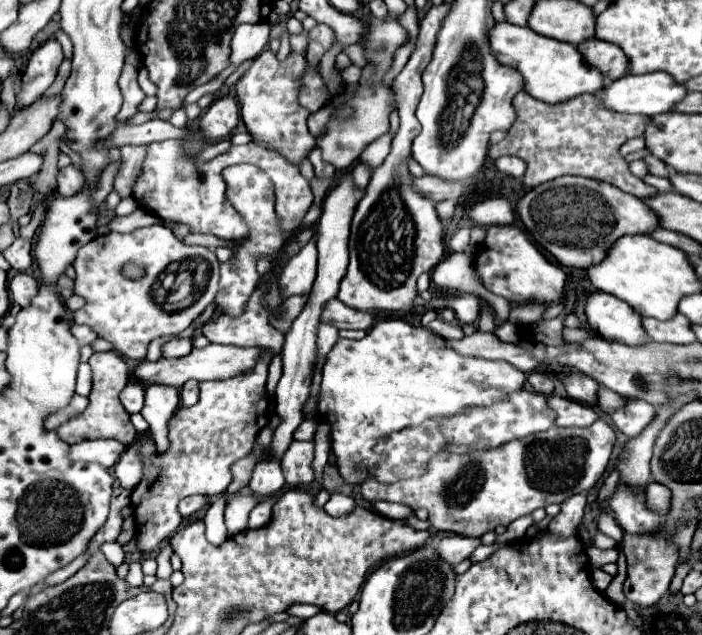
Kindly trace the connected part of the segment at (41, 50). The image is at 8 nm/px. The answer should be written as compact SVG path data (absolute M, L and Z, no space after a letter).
M56 39L46 41L32 53L28 67L22 75L22 91L16 97L16 111L32 105L54 83L62 59L62 47Z

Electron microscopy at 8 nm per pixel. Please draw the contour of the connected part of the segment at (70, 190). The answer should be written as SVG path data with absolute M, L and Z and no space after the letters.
M62 167L58 173L58 193L64 197L76 195L84 187L84 175L78 167Z

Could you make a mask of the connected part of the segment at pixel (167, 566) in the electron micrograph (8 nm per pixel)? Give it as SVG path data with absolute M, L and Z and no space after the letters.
M170 544L166 545L159 552L157 561L156 577L162 577L162 579L168 579L172 575L172 566L170 563L170 557L173 554L173 550Z

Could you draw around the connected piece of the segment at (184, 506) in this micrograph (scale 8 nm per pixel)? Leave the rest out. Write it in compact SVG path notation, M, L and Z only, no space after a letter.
M194 495L194 497L182 499L178 507L180 507L180 513L182 513L184 517L190 517L192 513L200 511L200 509L206 507L206 505L208 505L208 497L204 497L204 495Z

